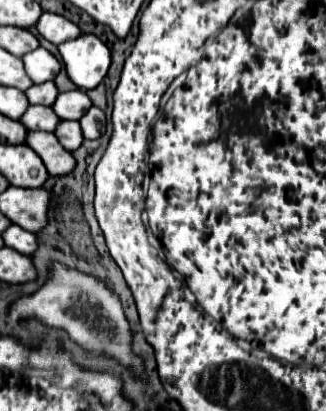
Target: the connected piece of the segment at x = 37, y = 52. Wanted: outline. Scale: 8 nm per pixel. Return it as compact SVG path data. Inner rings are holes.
M43 46L27 52L21 60L23 60L23 64L25 64L27 76L29 76L35 84L53 80L53 78L59 74L59 70L61 70L59 60L57 60L51 52L47 52Z

